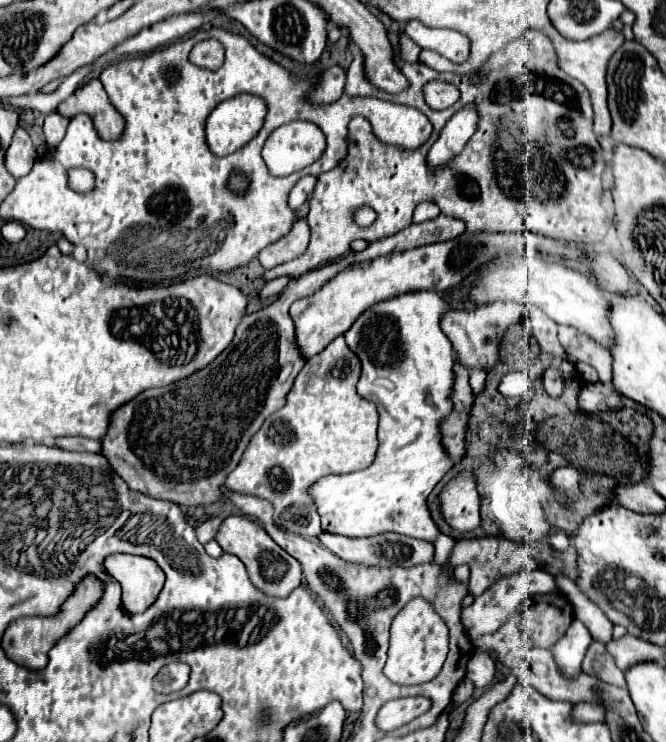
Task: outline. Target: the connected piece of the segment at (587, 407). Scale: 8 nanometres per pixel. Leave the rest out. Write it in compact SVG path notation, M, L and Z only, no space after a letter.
M586 383L578 393L578 405L584 411L604 411L604 409L620 409L626 399L612 387L604 383Z

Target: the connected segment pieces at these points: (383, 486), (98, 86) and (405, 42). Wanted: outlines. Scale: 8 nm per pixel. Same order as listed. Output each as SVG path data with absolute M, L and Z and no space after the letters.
M408 291L374 303L344 333L346 345L362 361L358 395L376 403L378 407L378 451L374 463L366 469L344 475L326 475L312 483L308 493L320 511L324 531L344 537L370 537L384 531L394 531L430 543L436 539L438 527L426 507L426 497L444 477L444 473L454 465L454 461L444 453L440 445L438 429L440 419L446 417L452 407L448 401L448 393L454 381L452 343L440 329L440 315L448 307L450 305L436 291Z
M98 79L88 81L82 85L74 95L70 95L58 109L64 117L72 119L80 113L86 113L94 121L94 129L104 141L116 141L122 137L122 131L126 127L124 117L116 107L110 103L102 83Z
M400 33L400 57L404 63L416 63L418 61L418 55L420 55L420 47L406 35L406 33Z

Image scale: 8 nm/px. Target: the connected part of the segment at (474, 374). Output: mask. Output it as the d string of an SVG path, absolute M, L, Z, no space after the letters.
M472 369L470 371L470 387L474 393L480 393L484 389L484 379L486 379L484 369Z

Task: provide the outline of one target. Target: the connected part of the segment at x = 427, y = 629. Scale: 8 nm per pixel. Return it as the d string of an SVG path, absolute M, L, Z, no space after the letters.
M412 599L394 619L384 675L396 685L418 685L432 681L448 655L448 627L424 599Z

